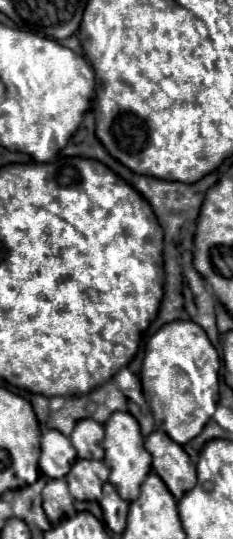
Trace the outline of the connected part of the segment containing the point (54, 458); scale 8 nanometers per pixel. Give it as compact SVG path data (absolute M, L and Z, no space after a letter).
M48 430L40 441L39 467L48 478L64 478L76 462L76 450L58 430Z

